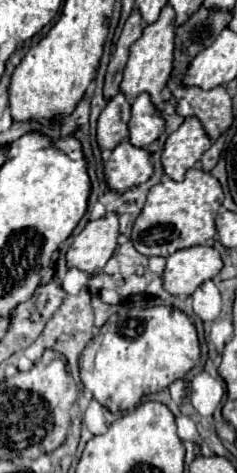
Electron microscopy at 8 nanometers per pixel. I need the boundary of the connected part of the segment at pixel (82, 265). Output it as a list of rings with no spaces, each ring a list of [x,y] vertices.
[[[117,214],[89,222],[67,250],[67,266],[83,270],[91,276],[99,274],[113,256],[119,238]]]

